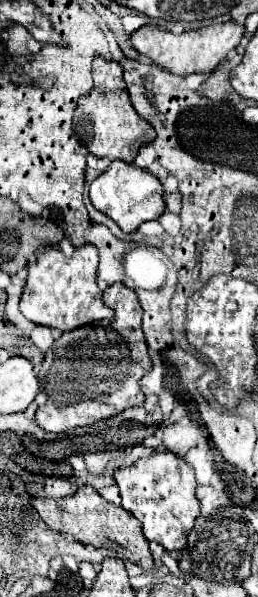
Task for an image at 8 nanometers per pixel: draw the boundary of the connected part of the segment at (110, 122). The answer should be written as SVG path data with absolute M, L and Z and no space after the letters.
M95 57L93 59L93 79L95 79L93 91L87 97L79 99L79 107L73 117L73 129L79 141L95 157L107 157L109 161L121 159L125 163L133 163L139 149L157 137L155 129L135 113L129 101L129 93L123 81L123 69L119 63Z

